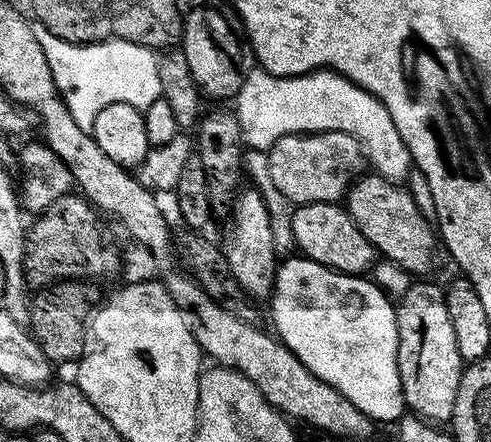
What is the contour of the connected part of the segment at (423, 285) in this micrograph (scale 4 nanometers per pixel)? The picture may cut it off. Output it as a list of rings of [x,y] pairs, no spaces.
[[[423,278],[408,283],[407,289],[398,297],[395,310],[397,366],[401,374],[404,405],[424,420],[447,422],[457,398],[457,386],[461,382],[465,361],[457,350],[457,333],[449,319],[449,306],[445,306],[445,291],[429,281]]]

